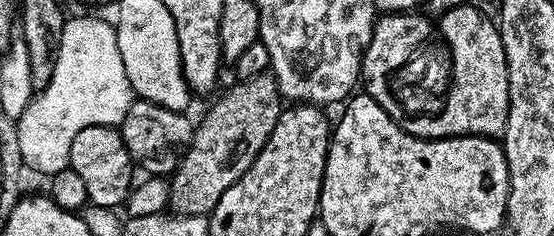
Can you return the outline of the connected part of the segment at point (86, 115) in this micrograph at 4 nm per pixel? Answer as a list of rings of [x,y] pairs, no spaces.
[[[68,16],[59,36],[49,83],[32,96],[17,119],[24,166],[45,175],[68,168],[77,131],[94,125],[122,126],[132,100],[129,75],[125,75],[125,63],[121,63],[121,47],[117,47],[114,24],[99,17],[82,21]]]

